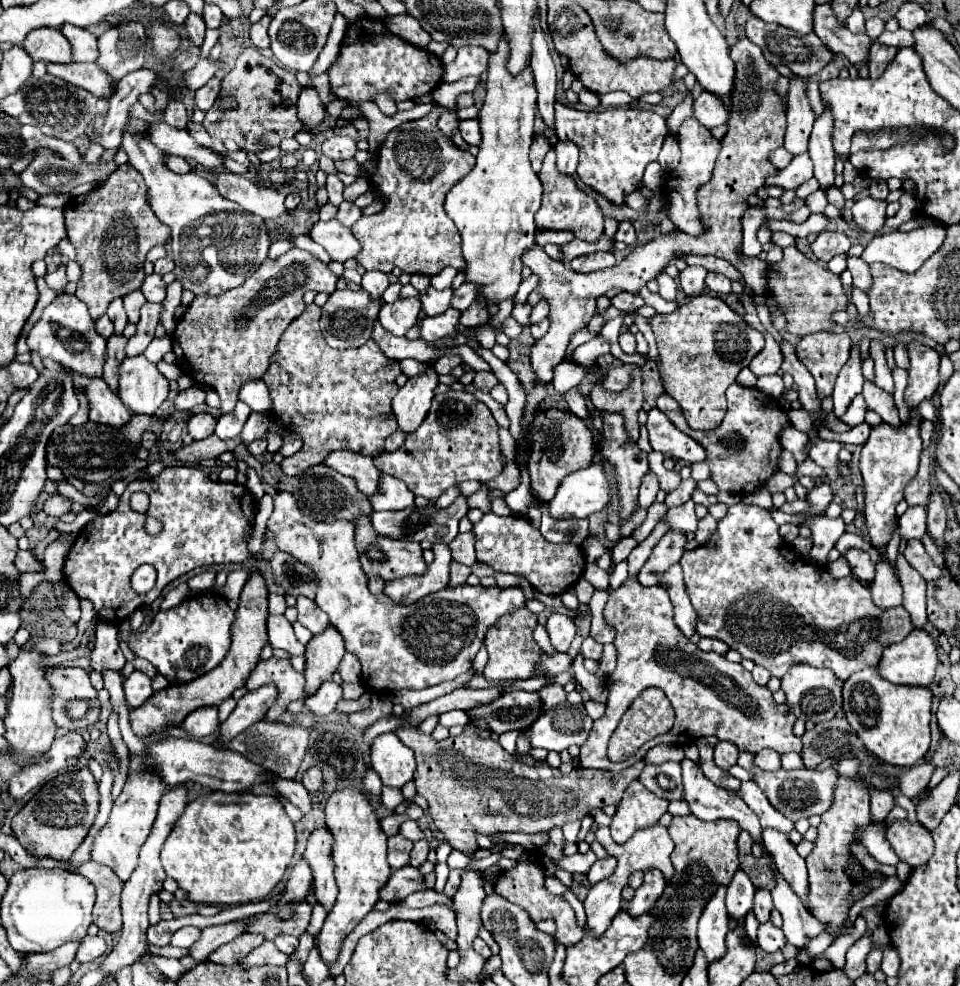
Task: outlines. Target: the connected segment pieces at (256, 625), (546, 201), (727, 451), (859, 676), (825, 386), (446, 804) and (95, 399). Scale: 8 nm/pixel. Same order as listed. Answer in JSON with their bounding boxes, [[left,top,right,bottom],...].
[[130,571,268,737],[536,149,604,243],[656,383,790,493],[842,667,932,767],[796,333,850,397],[396,725,644,853],[76,377,130,427]]

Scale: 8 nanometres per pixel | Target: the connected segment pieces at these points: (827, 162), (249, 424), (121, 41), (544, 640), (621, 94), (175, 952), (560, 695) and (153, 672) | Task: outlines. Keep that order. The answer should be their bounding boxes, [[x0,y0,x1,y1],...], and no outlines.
[[810,105,834,191],[240,412,270,446],[98,21,146,77],[534,625,556,653],[598,91,633,107],[150,945,190,959],[538,685,566,711],[117,631,158,679]]

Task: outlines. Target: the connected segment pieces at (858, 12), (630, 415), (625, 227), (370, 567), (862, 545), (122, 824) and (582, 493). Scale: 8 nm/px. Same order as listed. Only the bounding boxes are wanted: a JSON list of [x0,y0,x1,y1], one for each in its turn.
[[846,7,864,33],[590,367,644,441],[616,223,636,245],[354,515,424,581],[838,533,870,553],[90,773,166,883],[550,461,610,519]]

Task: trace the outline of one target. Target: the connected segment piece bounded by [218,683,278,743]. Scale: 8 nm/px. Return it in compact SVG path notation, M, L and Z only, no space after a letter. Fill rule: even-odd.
M272 683L262 685L260 689L248 691L236 705L236 709L230 713L230 717L220 725L220 737L218 741L230 741L234 735L242 733L244 729L248 729L250 725L254 725L256 721L264 719L268 709L274 705L278 697L278 689Z

